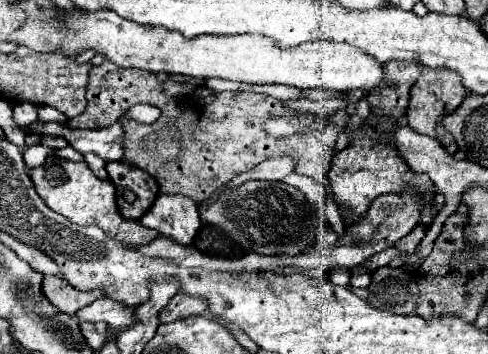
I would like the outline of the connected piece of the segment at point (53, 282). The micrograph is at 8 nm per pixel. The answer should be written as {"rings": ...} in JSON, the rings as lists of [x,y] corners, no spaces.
{"rings":[[[47,276],[43,280],[43,288],[45,288],[45,296],[49,298],[49,302],[57,310],[63,310],[65,314],[75,314],[77,310],[81,310],[81,308],[89,306],[91,302],[95,302],[97,298],[105,296],[105,290],[101,290],[101,288],[77,290],[61,276]]]}

